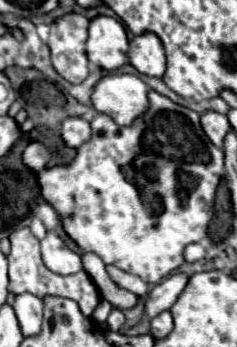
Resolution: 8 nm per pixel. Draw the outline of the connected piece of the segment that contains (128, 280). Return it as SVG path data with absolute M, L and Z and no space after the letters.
M107 266L107 272L109 272L109 276L111 276L113 282L117 280L115 282L117 286L121 286L121 288L137 294L137 296L145 296L149 292L149 286L141 278L133 276L133 274L127 274L127 272L123 272L123 270L115 268L115 266Z

